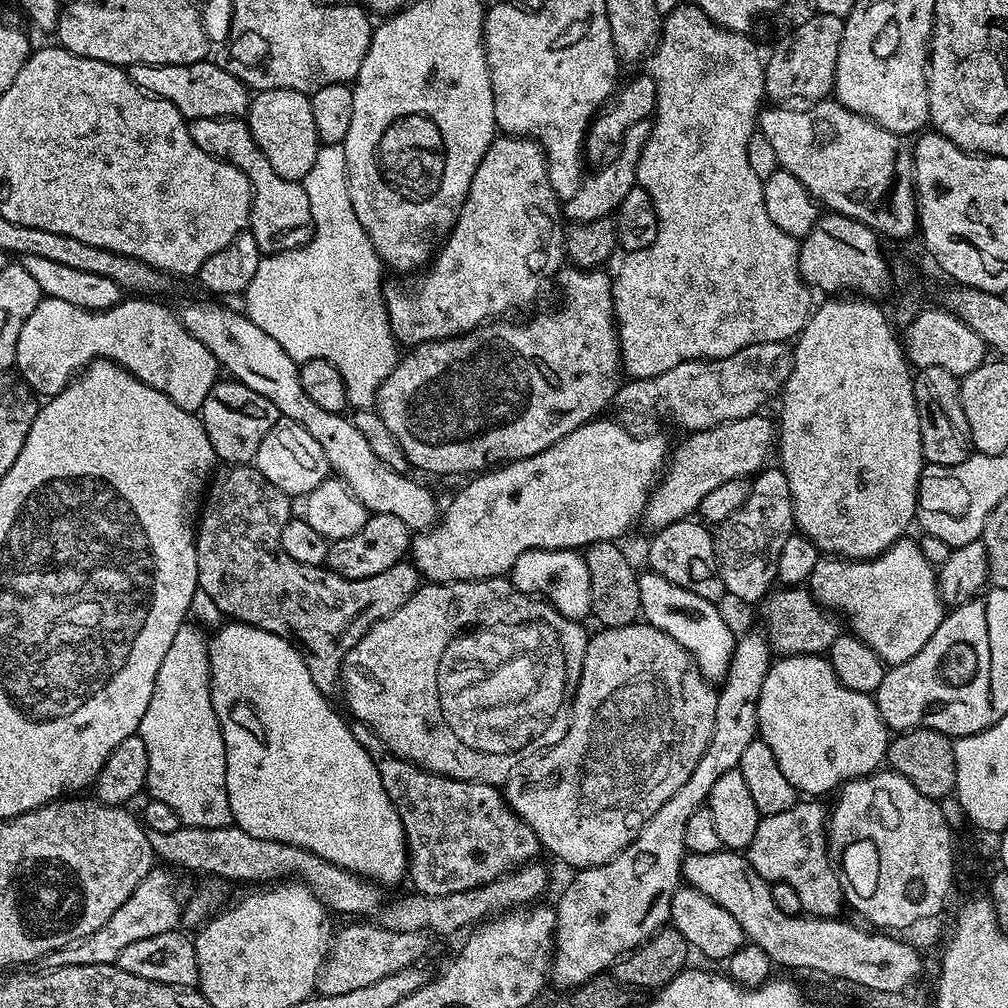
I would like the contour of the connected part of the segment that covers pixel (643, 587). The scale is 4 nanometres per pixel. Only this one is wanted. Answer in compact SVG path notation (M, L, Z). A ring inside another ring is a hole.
M644 570L644 572L639 573L638 598L640 599L640 610L643 619L647 623L653 624L658 630L662 630L662 634L670 634L670 638L674 638L674 642L678 642L678 646L686 649L694 658L696 665L700 667L700 673L707 680L723 682L728 677L732 649L736 647L737 637L732 636L731 626L724 621L723 614L716 609L719 607L713 601L702 598L682 586L674 586L674 582L670 582L670 578L662 578L662 574L651 570Z

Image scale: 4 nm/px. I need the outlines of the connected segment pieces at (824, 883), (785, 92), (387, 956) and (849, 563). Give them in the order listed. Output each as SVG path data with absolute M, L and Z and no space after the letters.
M804 798L794 806L790 806L790 810L782 810L782 814L761 816L758 822L758 830L754 830L754 838L746 850L746 859L748 865L756 871L756 874L767 880L769 884L794 886L798 898L802 898L802 906L807 915L836 918L843 913L840 911L845 911L846 908L844 885L841 873L834 867L833 857L832 860L828 857L830 849L828 847L826 825L830 816L826 808L823 808L820 803L821 801L816 798Z
M816 12L776 44L766 60L764 90L772 102L815 102L831 97L836 83L838 46L842 46L844 17Z
M378 922L372 924L348 924L337 931L332 938L332 947L316 980L316 992L322 996L330 994L346 994L349 990L359 990L361 986L370 986L370 982L378 982L378 978L386 978L386 974L394 974L403 968L411 968L424 956L428 948L429 937L418 932L399 932L386 930Z
M911 538L890 545L873 560L821 558L814 566L806 587L822 607L839 614L847 623L849 620L852 623L851 635L866 642L866 646L870 646L870 650L881 656L888 666L914 658L914 654L918 654L918 650L922 650L922 646L934 638L934 630L938 630L946 615L946 605L940 598L937 569L926 562L926 554L922 554L919 543Z

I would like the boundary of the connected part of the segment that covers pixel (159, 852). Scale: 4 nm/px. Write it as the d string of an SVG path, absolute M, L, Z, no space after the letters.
M235 824L226 827L181 825L172 834L161 834L158 830L148 828L145 832L153 855L167 865L198 870L204 872L200 874L217 876L226 882L256 880L255 883L266 884L279 880L297 880L307 885L325 908L333 913L376 914L386 900L385 889L379 883L336 867L304 848L270 839L254 838Z

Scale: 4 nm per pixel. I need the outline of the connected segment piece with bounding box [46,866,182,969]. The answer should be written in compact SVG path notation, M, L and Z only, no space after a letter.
M153 866L144 881L136 887L134 894L130 894L130 898L126 898L126 902L122 902L122 906L114 910L114 915L101 929L90 934L85 940L54 950L46 958L47 967L53 969L114 964L118 954L122 954L126 946L142 942L142 938L154 938L154 934L173 931L182 920L182 900L181 897L176 897L176 876L172 872L176 873L168 866Z

